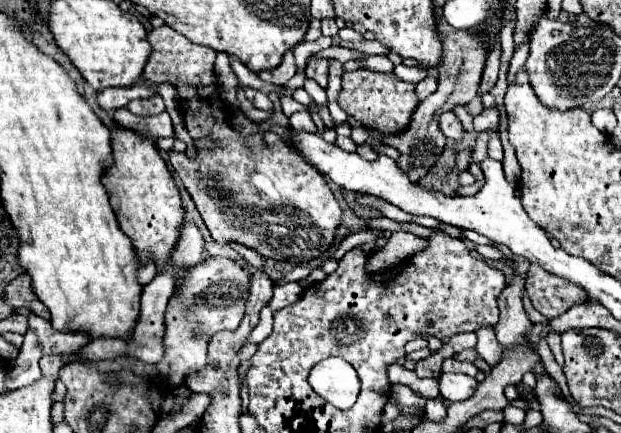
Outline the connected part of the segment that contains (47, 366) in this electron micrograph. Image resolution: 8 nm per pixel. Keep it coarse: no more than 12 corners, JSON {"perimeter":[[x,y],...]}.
{"perimeter":[[56,355],[40,359],[46,377],[58,377],[62,361]]}

